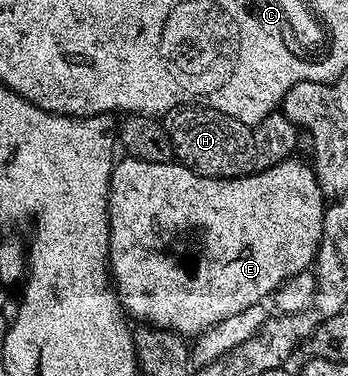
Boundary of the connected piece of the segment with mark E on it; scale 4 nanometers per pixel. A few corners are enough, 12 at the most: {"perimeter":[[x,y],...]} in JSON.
{"perimeter":[[122,157],[110,278],[197,337],[318,252],[298,157],[235,179]]}

